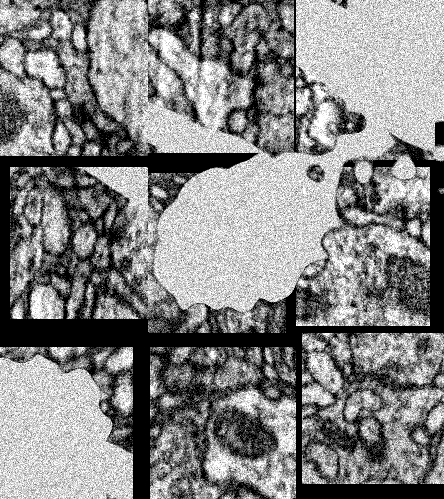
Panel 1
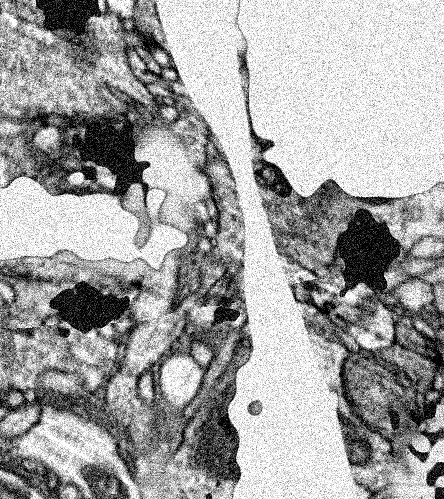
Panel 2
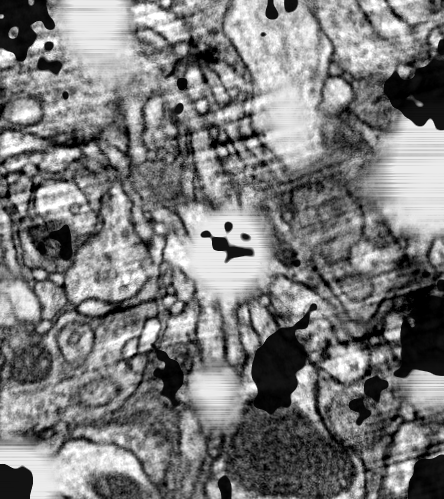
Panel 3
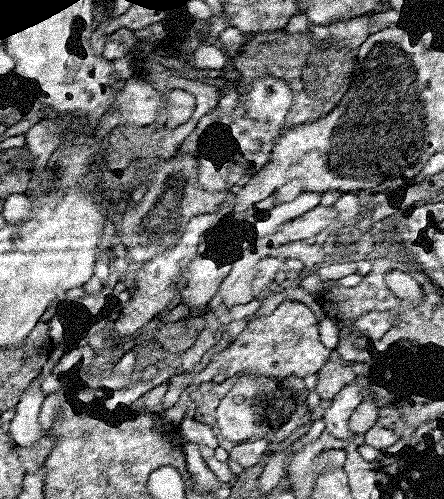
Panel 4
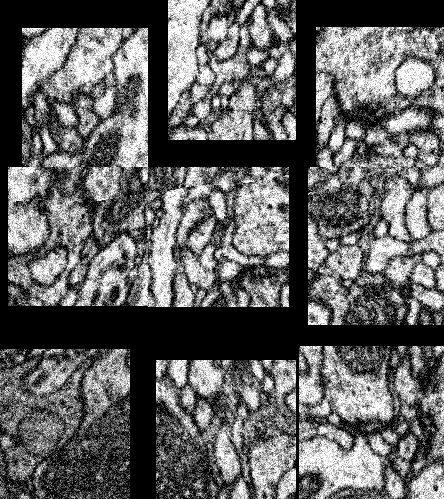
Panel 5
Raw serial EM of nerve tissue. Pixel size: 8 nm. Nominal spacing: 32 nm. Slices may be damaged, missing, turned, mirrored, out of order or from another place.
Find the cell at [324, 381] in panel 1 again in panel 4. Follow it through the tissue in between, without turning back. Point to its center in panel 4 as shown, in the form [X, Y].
[344, 404]

